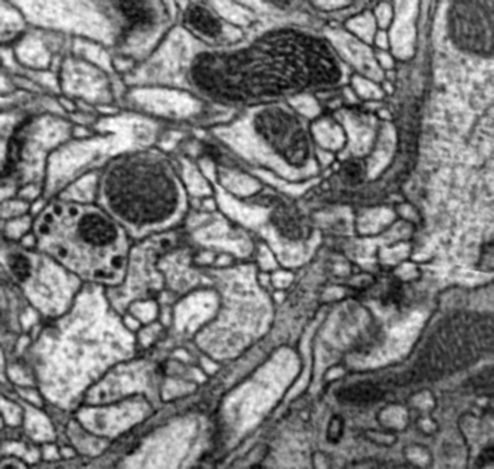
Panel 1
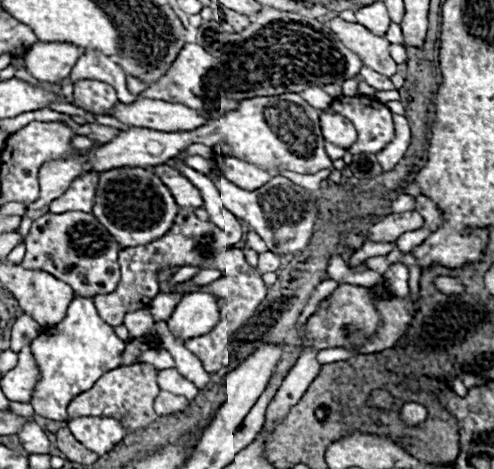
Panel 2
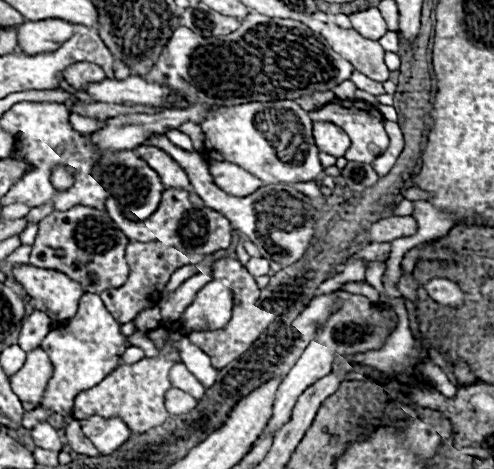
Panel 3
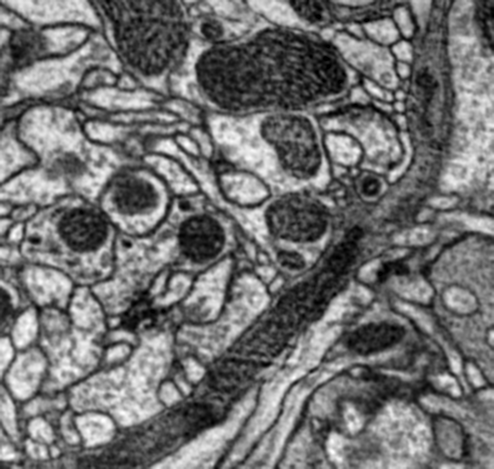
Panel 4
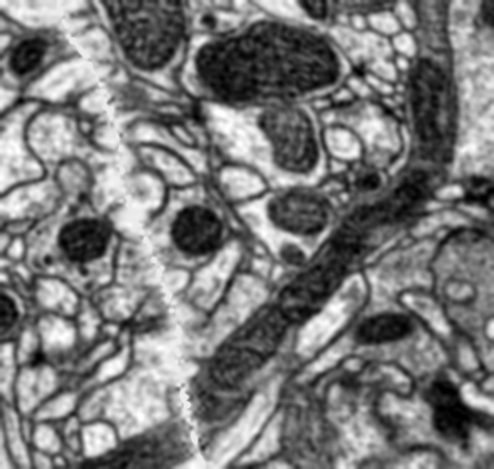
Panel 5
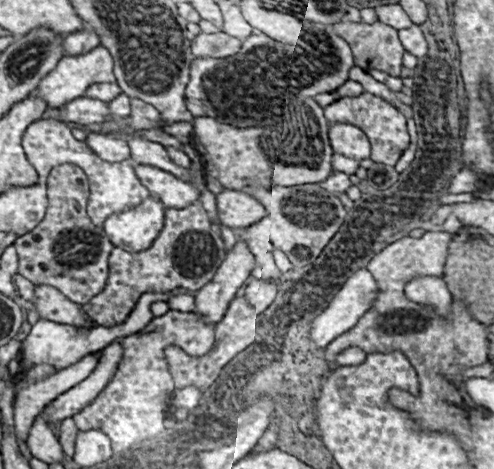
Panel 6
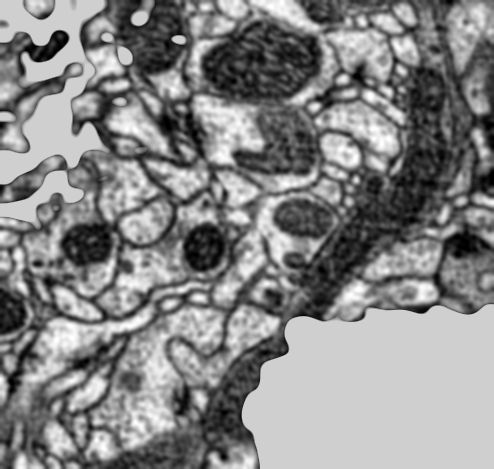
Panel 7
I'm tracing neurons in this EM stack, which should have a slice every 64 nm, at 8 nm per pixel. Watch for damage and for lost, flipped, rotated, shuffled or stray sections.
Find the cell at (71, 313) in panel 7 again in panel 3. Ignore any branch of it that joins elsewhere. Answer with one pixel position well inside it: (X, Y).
(58, 297)

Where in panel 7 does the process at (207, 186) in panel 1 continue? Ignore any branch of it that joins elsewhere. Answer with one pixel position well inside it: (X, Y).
(184, 182)

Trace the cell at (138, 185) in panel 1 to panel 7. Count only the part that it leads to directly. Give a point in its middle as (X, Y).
(147, 226)

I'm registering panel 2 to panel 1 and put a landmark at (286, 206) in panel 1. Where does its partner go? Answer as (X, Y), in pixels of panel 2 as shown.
(295, 197)

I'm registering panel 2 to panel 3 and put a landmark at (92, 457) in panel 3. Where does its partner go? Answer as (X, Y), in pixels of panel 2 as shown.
(84, 461)

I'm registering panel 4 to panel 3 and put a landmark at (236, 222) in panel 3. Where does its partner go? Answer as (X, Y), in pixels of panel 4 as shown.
(246, 230)

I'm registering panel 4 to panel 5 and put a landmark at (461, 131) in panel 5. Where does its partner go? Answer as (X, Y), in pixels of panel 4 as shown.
(463, 139)

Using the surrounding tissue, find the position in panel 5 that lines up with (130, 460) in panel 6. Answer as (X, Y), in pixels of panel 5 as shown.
(135, 454)

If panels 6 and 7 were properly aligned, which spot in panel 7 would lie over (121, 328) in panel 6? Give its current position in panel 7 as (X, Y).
(131, 323)

